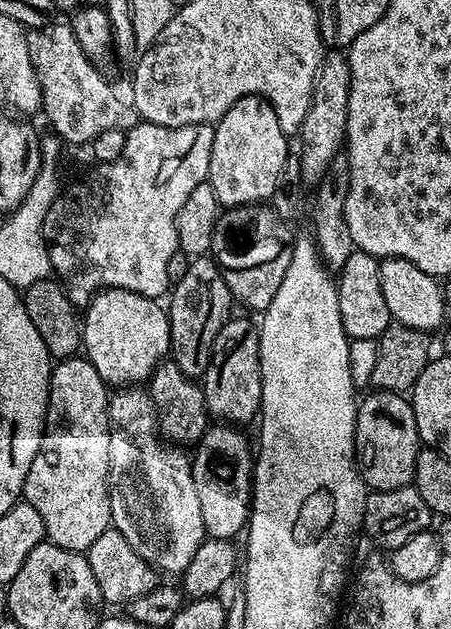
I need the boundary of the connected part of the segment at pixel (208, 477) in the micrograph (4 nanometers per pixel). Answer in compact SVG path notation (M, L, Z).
M220 422L205 429L195 445L196 457L191 457L192 477L194 486L198 490L198 507L202 510L202 522L205 533L211 538L235 541L236 535L245 531L248 523L248 514L252 506L252 477L254 475L254 456L248 453L248 440L243 436L241 429Z

